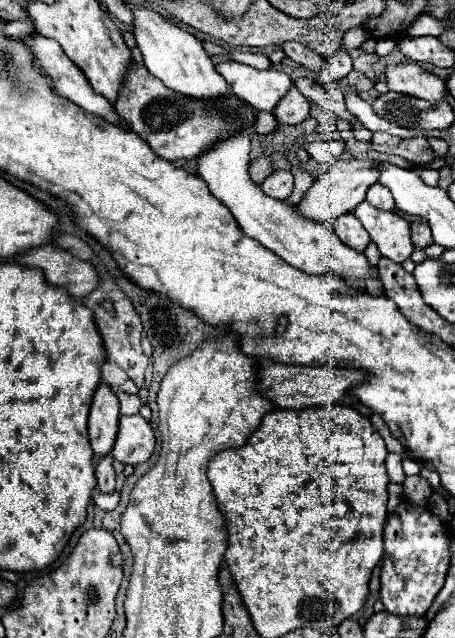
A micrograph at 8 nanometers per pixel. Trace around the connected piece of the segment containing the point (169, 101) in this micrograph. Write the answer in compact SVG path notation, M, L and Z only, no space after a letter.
M139 63L131 65L125 87L115 103L115 111L119 119L143 141L147 141L149 147L165 161L197 159L217 139L223 139L243 129L253 131L255 119L255 109L245 105L245 101L239 101L235 95L219 101L185 99L183 95L169 91Z

